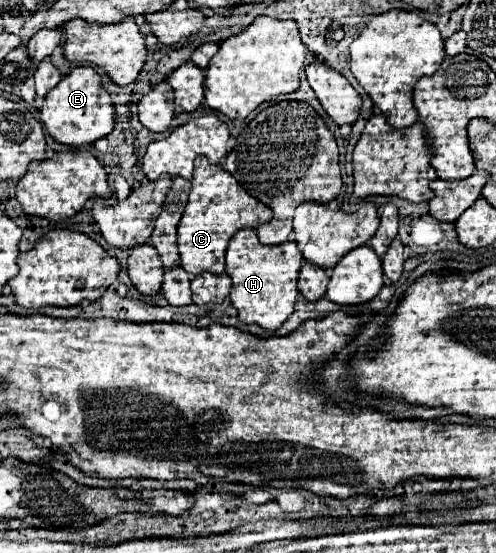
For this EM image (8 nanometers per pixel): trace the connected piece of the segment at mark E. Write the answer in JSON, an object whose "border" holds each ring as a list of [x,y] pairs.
{"border":[[[75,67],[69,75],[65,75],[61,83],[43,99],[43,107],[39,111],[47,133],[57,143],[69,147],[93,145],[97,139],[107,137],[115,127],[115,107],[93,67]]]}

